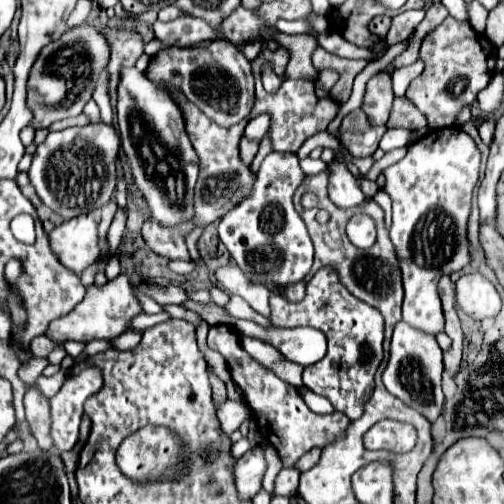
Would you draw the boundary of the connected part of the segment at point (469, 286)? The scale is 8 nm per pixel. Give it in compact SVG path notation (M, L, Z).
M477 272L461 276L455 284L455 290L457 290L457 302L461 310L465 310L469 316L477 320L495 318L501 310L499 292L485 276Z

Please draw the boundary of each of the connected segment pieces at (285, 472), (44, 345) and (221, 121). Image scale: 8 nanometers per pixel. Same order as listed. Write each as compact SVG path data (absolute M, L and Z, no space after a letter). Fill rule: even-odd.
M283 468L275 480L275 494L287 496L299 484L299 470L297 468Z
M37 336L31 340L31 352L33 356L49 356L49 352L53 350L53 342L47 336Z
M221 36L209 40L207 46L165 48L151 58L145 74L157 84L177 88L187 102L195 104L205 116L223 128L239 124L251 112L255 102L255 76L251 72L251 62L235 44Z

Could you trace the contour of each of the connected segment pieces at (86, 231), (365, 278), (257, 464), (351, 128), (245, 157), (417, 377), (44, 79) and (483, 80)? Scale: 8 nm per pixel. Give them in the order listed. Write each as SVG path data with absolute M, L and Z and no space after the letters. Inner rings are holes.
M89 212L63 222L49 234L53 252L59 256L61 264L65 264L75 274L81 274L87 266L95 264L99 258L97 226L99 222Z
M325 170L325 172L319 172L319 174L315 174L315 176L305 176L303 184L297 188L297 192L295 192L295 196L293 196L295 210L299 212L299 216L303 218L303 222L307 224L307 230L309 230L309 234L311 234L311 240L313 240L313 246L315 246L315 262L313 262L311 272L309 272L301 282L285 286L285 288L281 290L281 294L283 294L287 300L291 300L291 302L299 302L299 300L305 296L305 286L307 286L309 278L311 278L317 270L321 270L321 268L325 268L325 266L331 266L331 268L339 274L339 280L343 282L343 286L349 288L349 292L351 292L355 298L359 298L359 300L371 304L373 308L377 308L377 310L383 314L383 318L385 318L385 332L387 332L385 338L389 340L389 334L391 334L393 326L401 320L403 286L401 286L399 262L397 262L397 258L395 258L393 246L389 244L389 242L391 242L391 240L389 240L389 232L387 232L387 228L385 228L385 222L383 222L383 210L379 208L379 205L373 199L365 200L363 206L357 206L355 210L339 210L339 208L329 200L329 196L327 196L327 182L329 182L329 172L327 172L327 170ZM307 190L313 190L313 192L319 196L319 206L313 208L313 210L303 210L303 206L299 204L301 194L307 192ZM319 210L327 210L327 212L329 212L331 218L329 218L327 224L319 224L319 222L315 220L315 214L317 214ZM353 214L369 214L369 216L375 220L375 226L377 226L377 242L375 242L371 248L367 248L367 250L361 250L361 248L353 246L351 240L349 240L347 234L345 234L345 228L343 228L343 226L347 226L347 222L351 220Z
M261 446L251 448L247 454L243 454L235 462L233 474L235 474L235 484L237 484L241 498L251 500L257 494L257 490L261 488L261 480L263 480L265 470L267 470L267 460L265 460Z
M359 108L343 116L341 126L339 126L339 138L341 138L341 144L355 158L365 158L377 150L379 140L385 134L385 130L387 126L373 126L367 114Z
M241 138L241 146L239 146L239 152L241 152L241 160L243 160L243 164L251 164L253 162L253 158L255 158L255 154L257 154L257 144L255 142L251 142L251 140L247 140L247 138Z
M401 320L391 338L391 358L383 372L385 388L401 398L407 406L423 414L429 422L435 422L443 410L443 392L441 392L441 372L443 372L443 352L433 334L413 328Z
M93 26L67 30L59 40L47 44L35 60L27 80L27 108L33 112L29 126L49 128L55 120L79 116L89 102L101 68L109 60L109 46Z
M447 16L425 36L419 58L425 62L425 70L409 84L407 100L427 116L431 130L439 130L453 126L455 114L461 108L471 106L477 100L477 94L489 84L495 70L497 50L483 34L475 32L469 22L459 22L453 16Z

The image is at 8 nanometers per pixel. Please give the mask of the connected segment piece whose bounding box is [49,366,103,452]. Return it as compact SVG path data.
M85 366L79 374L71 374L51 402L51 438L59 452L73 450L79 440L79 424L87 398L103 388L103 372L99 366Z

